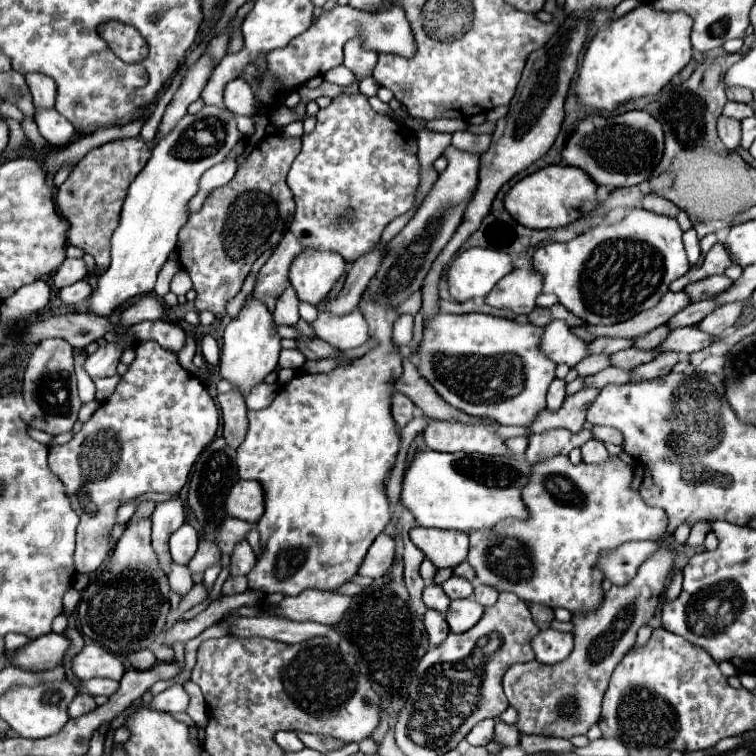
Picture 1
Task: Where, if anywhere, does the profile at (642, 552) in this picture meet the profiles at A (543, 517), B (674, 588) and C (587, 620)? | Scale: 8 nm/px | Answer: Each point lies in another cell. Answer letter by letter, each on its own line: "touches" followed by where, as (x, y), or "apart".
A: touches (619, 547)
B: apart
C: touches (638, 568)

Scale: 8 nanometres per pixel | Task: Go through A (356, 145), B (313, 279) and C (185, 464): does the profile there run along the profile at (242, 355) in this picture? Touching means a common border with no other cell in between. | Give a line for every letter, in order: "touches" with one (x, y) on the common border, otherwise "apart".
A: touches (261, 303)
B: apart
C: apart

